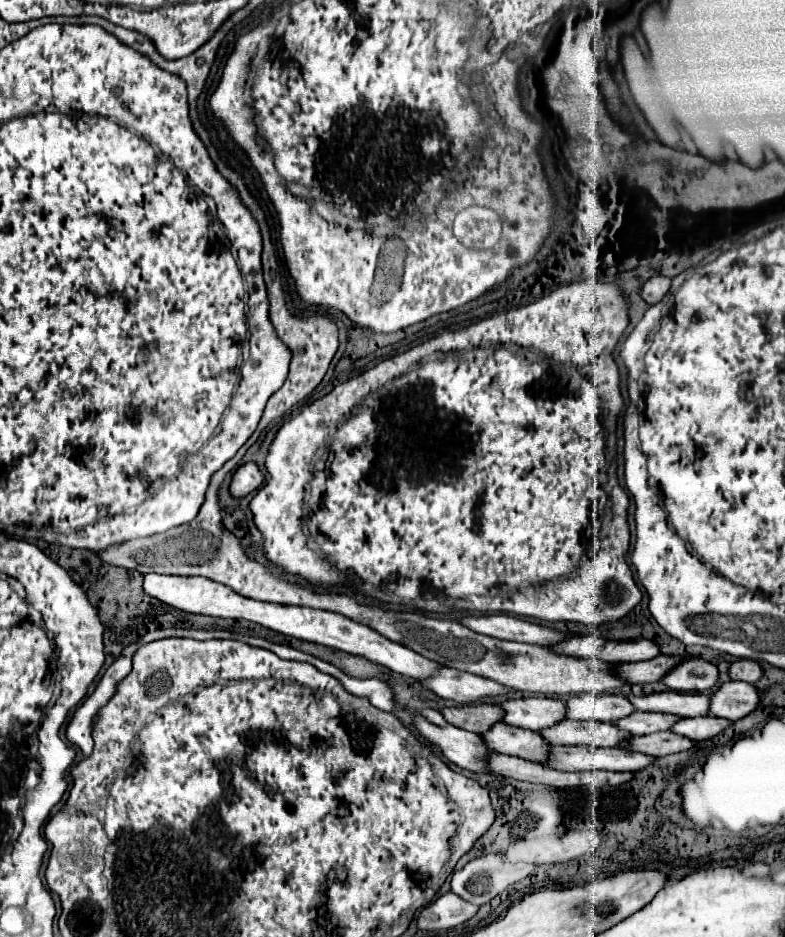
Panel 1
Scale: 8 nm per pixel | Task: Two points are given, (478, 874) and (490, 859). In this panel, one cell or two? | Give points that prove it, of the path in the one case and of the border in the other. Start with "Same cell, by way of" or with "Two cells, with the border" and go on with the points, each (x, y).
Same cell, by way of (483, 867)

